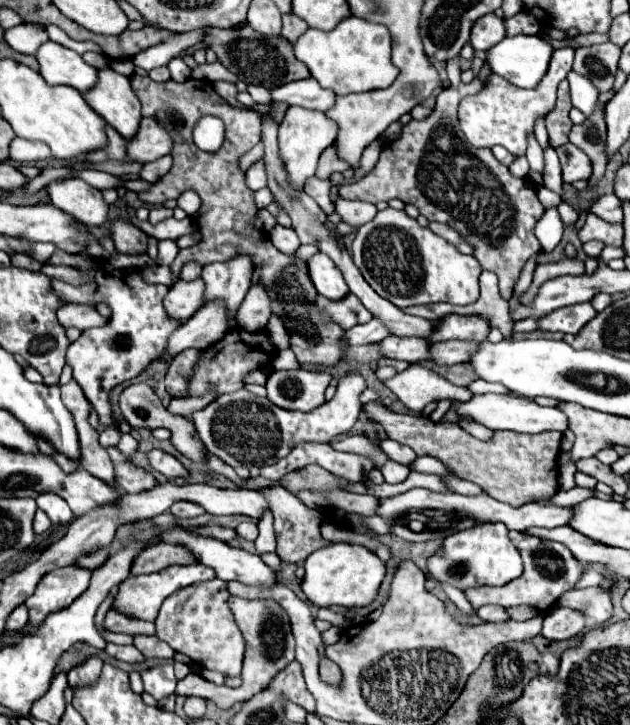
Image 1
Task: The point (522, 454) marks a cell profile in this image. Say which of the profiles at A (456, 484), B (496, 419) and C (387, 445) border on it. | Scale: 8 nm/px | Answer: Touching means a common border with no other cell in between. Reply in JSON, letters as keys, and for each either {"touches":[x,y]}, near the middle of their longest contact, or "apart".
{"A":{"touches":[471,482]},"B":{"touches":[528,432]},"C":{"touches":[403,444]}}

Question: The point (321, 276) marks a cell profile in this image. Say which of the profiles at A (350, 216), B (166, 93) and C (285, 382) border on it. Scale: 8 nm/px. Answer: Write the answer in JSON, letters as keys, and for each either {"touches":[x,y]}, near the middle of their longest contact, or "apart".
{"A":"apart","B":{"touches":[310,278]},"C":"apart"}

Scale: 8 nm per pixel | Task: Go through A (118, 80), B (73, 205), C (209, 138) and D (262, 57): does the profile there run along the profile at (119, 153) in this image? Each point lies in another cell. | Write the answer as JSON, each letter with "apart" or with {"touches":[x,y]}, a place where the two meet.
{"A":{"touches":[118,132]},"B":"apart","C":"apart","D":"apart"}

